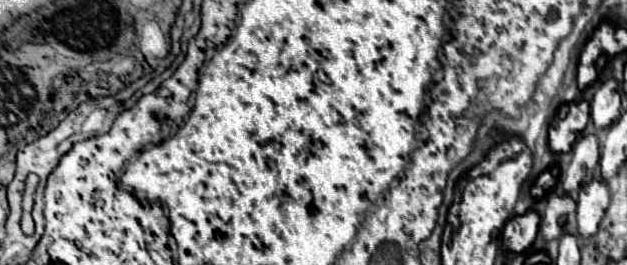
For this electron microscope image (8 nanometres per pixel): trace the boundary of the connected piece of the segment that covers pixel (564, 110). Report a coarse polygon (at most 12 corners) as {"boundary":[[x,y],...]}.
{"boundary":[[586,101],[562,105],[550,123],[550,151],[568,153],[584,131]]}

